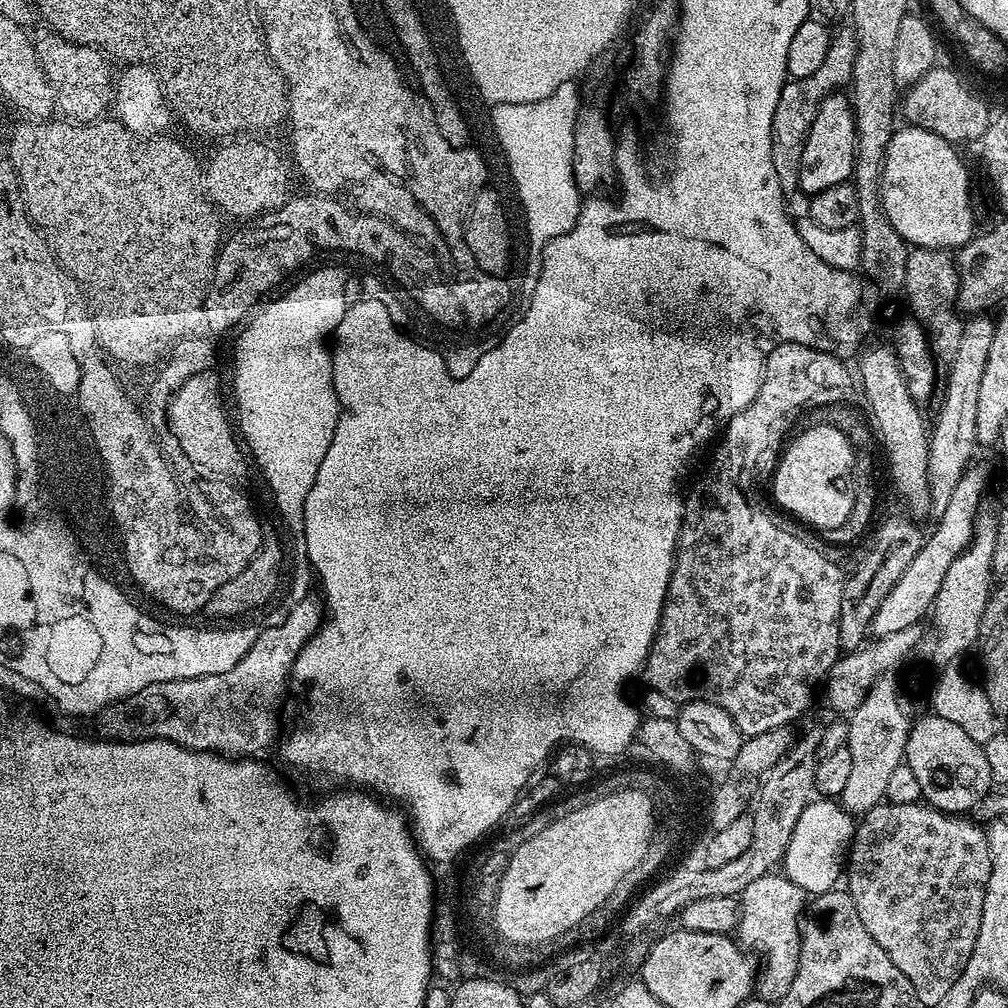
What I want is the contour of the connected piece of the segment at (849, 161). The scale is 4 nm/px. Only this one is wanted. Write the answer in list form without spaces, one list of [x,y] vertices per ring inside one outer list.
[[[843,91],[833,92],[818,106],[818,114],[810,126],[810,134],[806,134],[806,146],[802,150],[802,166],[800,167],[800,186],[801,193],[808,192],[809,197],[828,192],[834,186],[846,184],[851,181],[852,167],[856,157],[856,116],[852,112],[851,99]]]

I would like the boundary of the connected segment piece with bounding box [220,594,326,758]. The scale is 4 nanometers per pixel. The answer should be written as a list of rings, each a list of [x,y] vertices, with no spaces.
[[[309,594],[298,602],[290,614],[278,624],[260,633],[259,643],[232,670],[224,670],[222,702],[220,702],[220,748],[230,752],[247,752],[251,758],[259,757],[276,740],[276,715],[280,712],[280,699],[290,688],[292,664],[302,646],[324,623],[326,609],[315,595]]]

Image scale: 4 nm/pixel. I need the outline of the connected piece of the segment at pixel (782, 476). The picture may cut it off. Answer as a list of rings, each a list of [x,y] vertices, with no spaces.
[[[830,424],[814,426],[791,437],[771,477],[772,496],[788,512],[818,530],[842,526],[850,513],[855,450],[846,434]]]

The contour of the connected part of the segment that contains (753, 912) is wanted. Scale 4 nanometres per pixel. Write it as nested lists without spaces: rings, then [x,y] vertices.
[[[771,871],[764,877],[755,879],[750,886],[746,886],[744,892],[738,896],[738,903],[740,920],[736,923],[735,931],[740,932],[739,943],[753,953],[761,952],[764,955],[764,964],[762,960],[762,967],[756,977],[755,995],[769,1002],[781,1000],[786,990],[790,990],[790,982],[794,982],[794,974],[798,974],[800,969],[800,922],[806,907],[806,893],[797,884],[790,882],[787,876]]]

